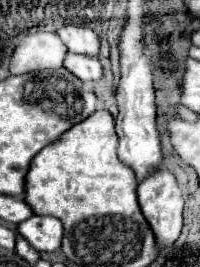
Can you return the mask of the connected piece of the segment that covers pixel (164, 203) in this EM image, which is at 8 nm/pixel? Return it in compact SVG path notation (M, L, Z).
M154 172L150 180L138 184L138 204L152 226L158 250L166 250L182 230L182 192L170 172Z

